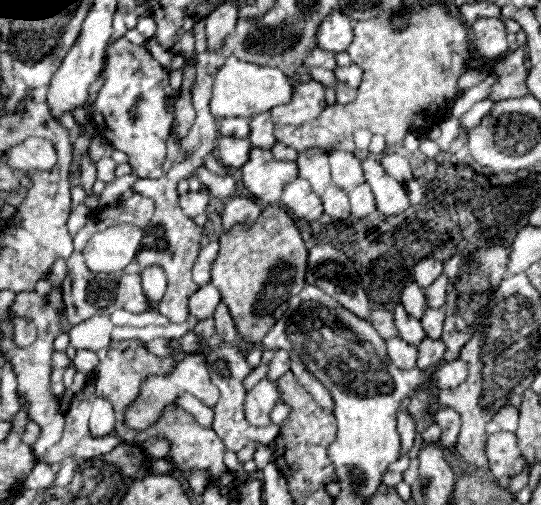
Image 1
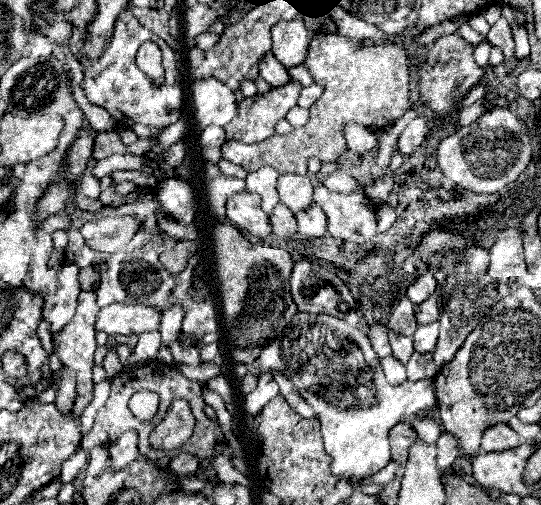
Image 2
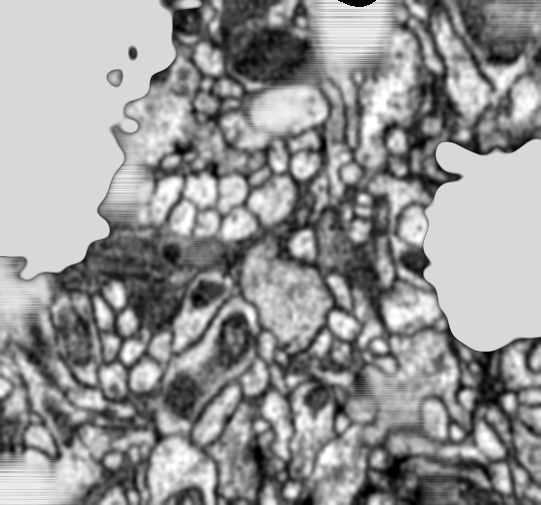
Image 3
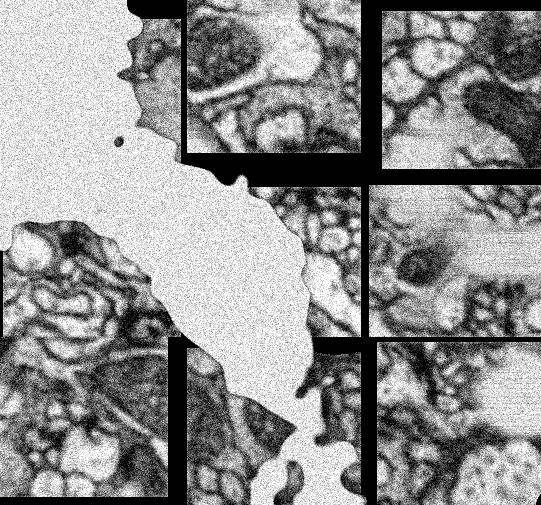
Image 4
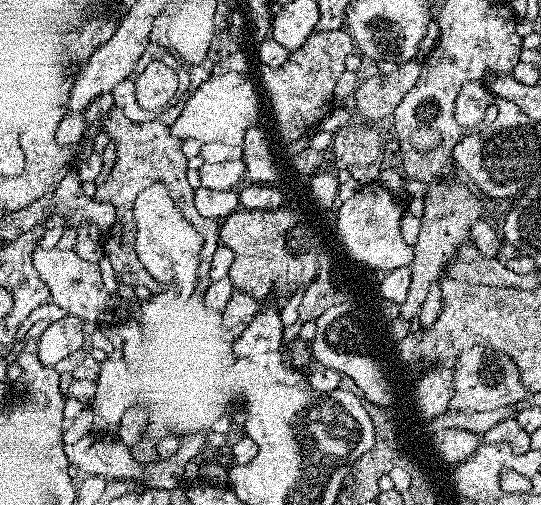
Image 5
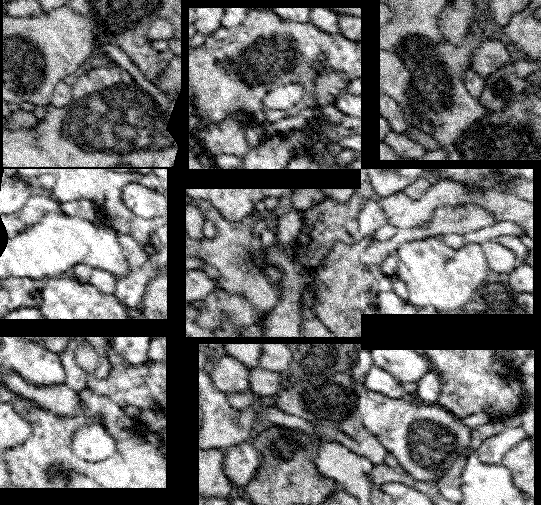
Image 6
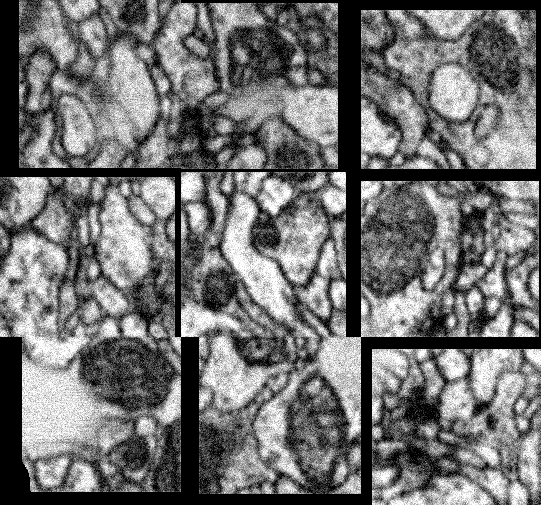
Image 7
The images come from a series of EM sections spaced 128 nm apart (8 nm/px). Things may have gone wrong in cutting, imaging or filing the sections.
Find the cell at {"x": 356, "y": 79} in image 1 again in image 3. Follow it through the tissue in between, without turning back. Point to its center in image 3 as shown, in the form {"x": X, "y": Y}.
{"x": 204, "y": 102}

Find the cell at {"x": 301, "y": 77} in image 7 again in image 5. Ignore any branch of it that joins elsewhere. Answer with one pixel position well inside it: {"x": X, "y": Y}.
{"x": 237, "y": 62}

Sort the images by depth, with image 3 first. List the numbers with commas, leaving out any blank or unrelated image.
3, 1, 2, 4, 5, 6, 7

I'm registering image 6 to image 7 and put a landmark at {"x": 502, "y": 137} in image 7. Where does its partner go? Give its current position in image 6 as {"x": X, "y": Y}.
{"x": 132, "y": 481}

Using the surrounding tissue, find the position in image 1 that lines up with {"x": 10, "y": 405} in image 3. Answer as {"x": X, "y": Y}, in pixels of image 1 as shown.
{"x": 534, "y": 386}

